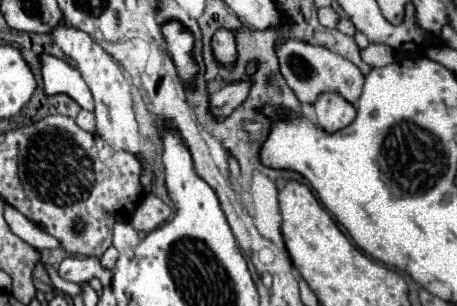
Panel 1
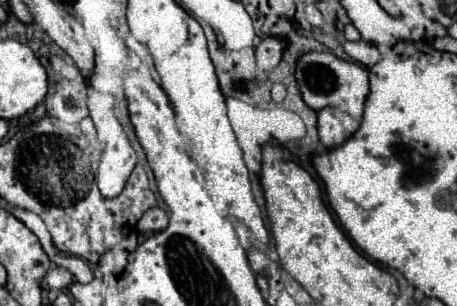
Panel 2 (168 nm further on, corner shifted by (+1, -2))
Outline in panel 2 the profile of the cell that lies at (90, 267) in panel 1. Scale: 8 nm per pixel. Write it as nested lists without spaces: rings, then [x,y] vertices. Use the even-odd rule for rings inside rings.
[[[52,268],[48,274],[46,274],[46,282],[50,288],[56,288],[56,290],[62,290],[66,286],[72,284],[72,274],[66,270],[66,268]]]

